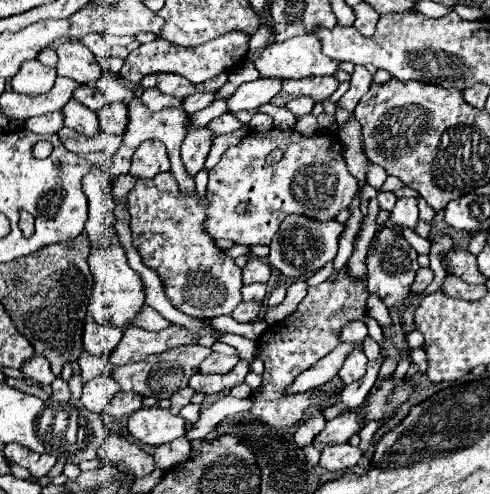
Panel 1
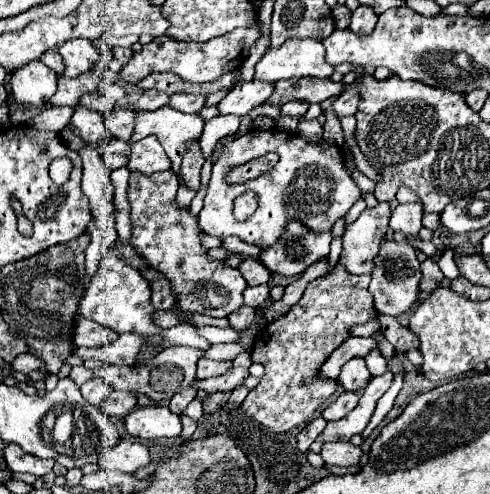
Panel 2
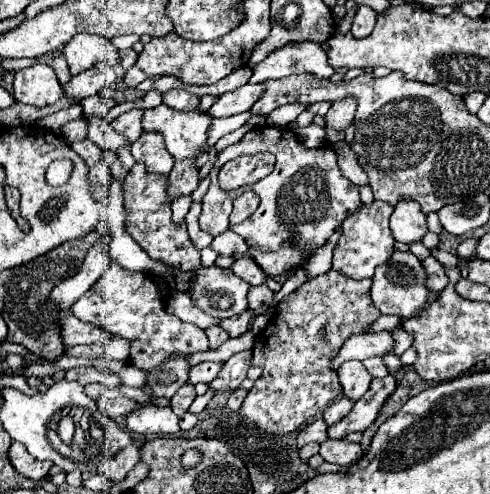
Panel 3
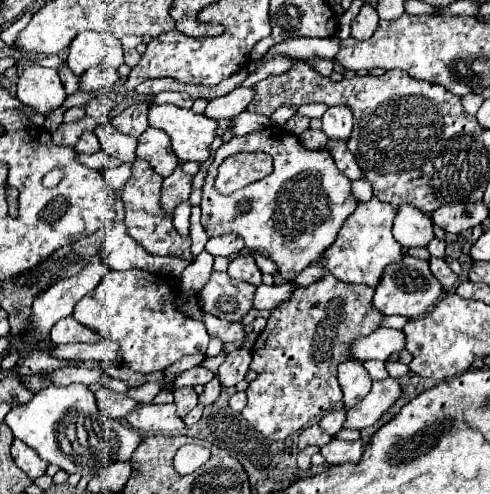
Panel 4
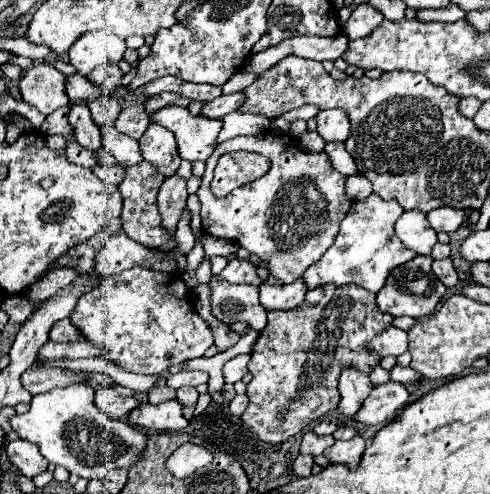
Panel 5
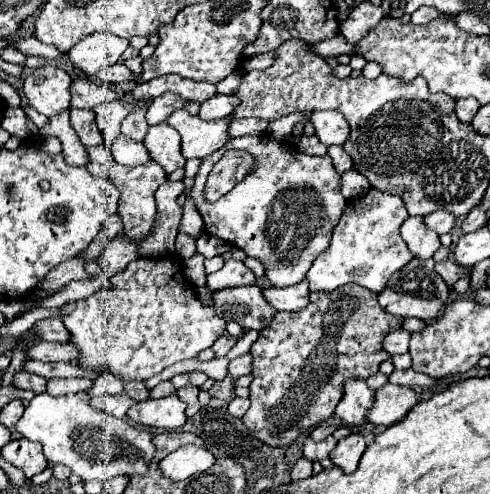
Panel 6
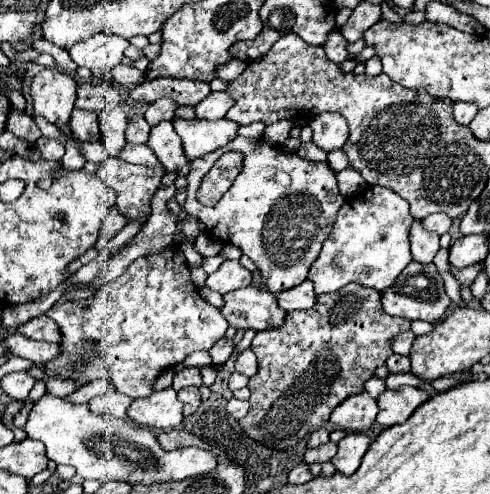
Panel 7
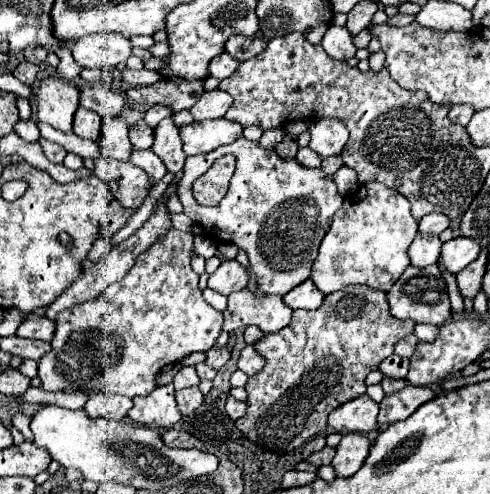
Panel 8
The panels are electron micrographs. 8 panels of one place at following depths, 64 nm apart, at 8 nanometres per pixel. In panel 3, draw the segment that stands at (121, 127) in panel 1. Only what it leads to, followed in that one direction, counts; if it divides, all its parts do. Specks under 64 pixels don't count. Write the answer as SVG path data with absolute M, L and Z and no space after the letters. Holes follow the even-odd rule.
M130 110L130 112L124 112L120 114L118 118L112 120L112 128L118 130L122 136L128 136L130 142L134 142L140 134L142 134L142 110Z

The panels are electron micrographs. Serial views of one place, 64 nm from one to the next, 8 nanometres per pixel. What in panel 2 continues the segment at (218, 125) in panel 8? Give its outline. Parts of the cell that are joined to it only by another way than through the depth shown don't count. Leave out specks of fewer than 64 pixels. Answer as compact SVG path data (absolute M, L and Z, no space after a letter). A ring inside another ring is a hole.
M162 106L154 112L136 112L134 134L130 138L130 146L146 136L156 136L164 146L170 162L172 172L179 175L184 148L190 140L202 134L204 120L198 114L184 114L170 106Z

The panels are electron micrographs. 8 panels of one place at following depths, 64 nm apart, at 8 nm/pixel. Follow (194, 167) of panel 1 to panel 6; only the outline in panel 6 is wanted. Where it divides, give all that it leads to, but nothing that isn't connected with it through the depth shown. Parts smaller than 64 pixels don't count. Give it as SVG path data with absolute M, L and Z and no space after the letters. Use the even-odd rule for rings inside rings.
M166 180L156 190L156 226L148 238L144 238L140 244L142 256L160 256L164 252L174 254L174 240L178 234L178 226L182 220L182 206L178 204L178 196L184 194L184 182L170 182Z

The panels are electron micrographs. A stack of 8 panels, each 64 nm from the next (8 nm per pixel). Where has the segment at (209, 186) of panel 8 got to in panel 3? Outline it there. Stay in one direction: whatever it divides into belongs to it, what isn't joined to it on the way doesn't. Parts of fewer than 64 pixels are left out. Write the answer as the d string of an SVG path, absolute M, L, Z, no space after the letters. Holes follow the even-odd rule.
M265 152L254 156L240 156L220 170L220 186L224 190L232 190L232 186L246 186L262 180L274 168L276 158Z

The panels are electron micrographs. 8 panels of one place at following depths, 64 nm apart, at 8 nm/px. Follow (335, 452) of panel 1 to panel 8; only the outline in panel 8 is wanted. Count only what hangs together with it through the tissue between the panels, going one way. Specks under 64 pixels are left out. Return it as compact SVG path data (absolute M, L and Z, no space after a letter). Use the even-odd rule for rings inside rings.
M344 434L340 446L336 446L336 456L332 460L336 474L342 478L354 476L362 468L368 452L370 452L370 440L366 436Z

